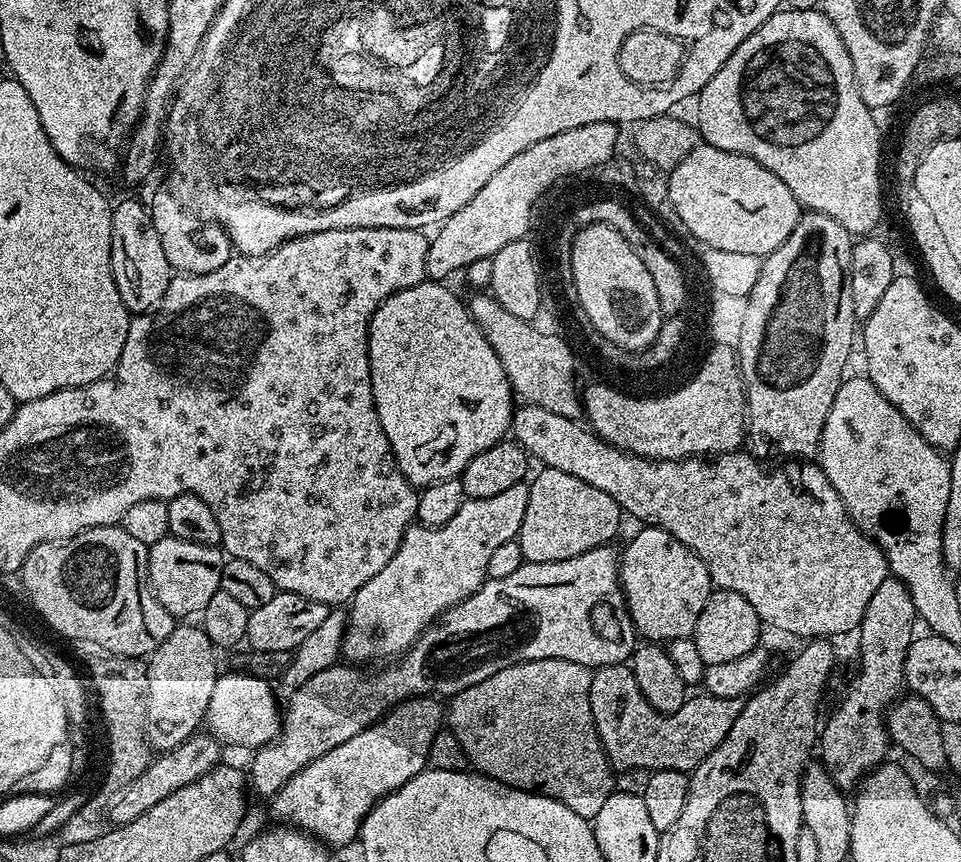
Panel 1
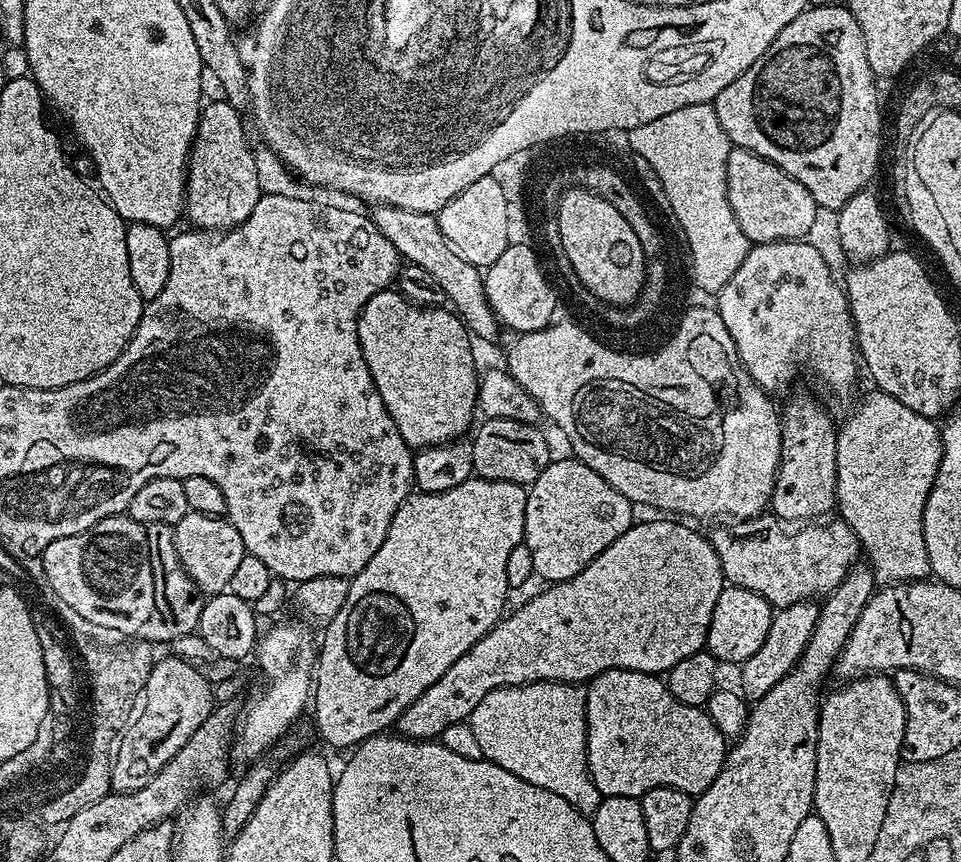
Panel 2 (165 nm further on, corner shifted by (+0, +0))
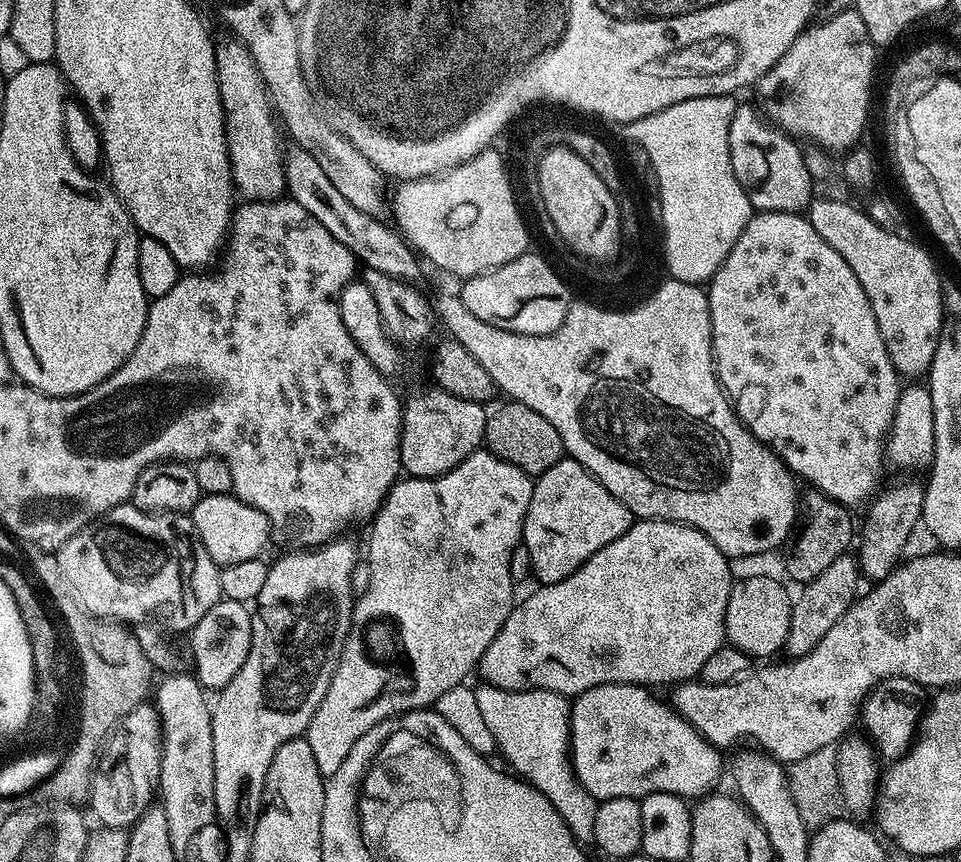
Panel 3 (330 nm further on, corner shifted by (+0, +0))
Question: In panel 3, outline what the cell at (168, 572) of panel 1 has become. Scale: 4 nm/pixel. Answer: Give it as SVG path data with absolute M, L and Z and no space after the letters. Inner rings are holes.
M204 494L199 502L192 508L190 513L192 526L200 545L208 551L212 561L218 566L233 564L234 562L246 562L263 557L264 547L268 544L270 537L270 525L266 514L246 502L242 502L235 494Z

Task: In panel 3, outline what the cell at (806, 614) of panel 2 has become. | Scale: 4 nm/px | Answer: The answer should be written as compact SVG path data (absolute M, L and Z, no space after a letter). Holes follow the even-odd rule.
M845 554L835 559L818 578L800 590L799 596L797 594L793 599L790 634L786 645L787 651L790 650L793 657L812 652L814 646L822 640L823 634L855 603L858 596L858 578L860 579L860 571L857 559L853 555Z

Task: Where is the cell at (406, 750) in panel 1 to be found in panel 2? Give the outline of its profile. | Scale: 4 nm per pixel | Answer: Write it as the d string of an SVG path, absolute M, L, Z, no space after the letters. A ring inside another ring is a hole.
M672 518L656 519L660 520L648 520L645 524L633 523L632 527L626 530L626 534L622 534L622 538L618 538L610 546L606 546L606 550L602 550L602 554L598 554L598 558L594 558L594 562L587 564L574 578L549 583L545 587L548 588L545 592L538 593L533 600L526 601L521 608L516 608L513 612L511 609L471 650L462 654L462 658L458 658L458 662L454 662L454 666L450 666L450 670L446 670L446 674L442 674L442 678L438 678L438 682L434 682L434 686L427 688L413 704L406 706L404 713L396 719L395 731L401 737L409 740L432 742L440 738L447 727L467 721L468 717L472 715L474 706L478 706L478 702L482 702L482 698L486 698L488 692L499 688L516 688L519 684L537 684L543 680L559 684L583 685L585 682L591 682L598 674L615 668L666 674L671 668L678 666L678 662L682 662L682 658L690 658L690 654L705 651L710 630L710 618L714 618L714 606L718 603L718 594L722 594L722 590L726 586L720 559L707 535L699 536L694 529L684 525L687 523L677 522Z

